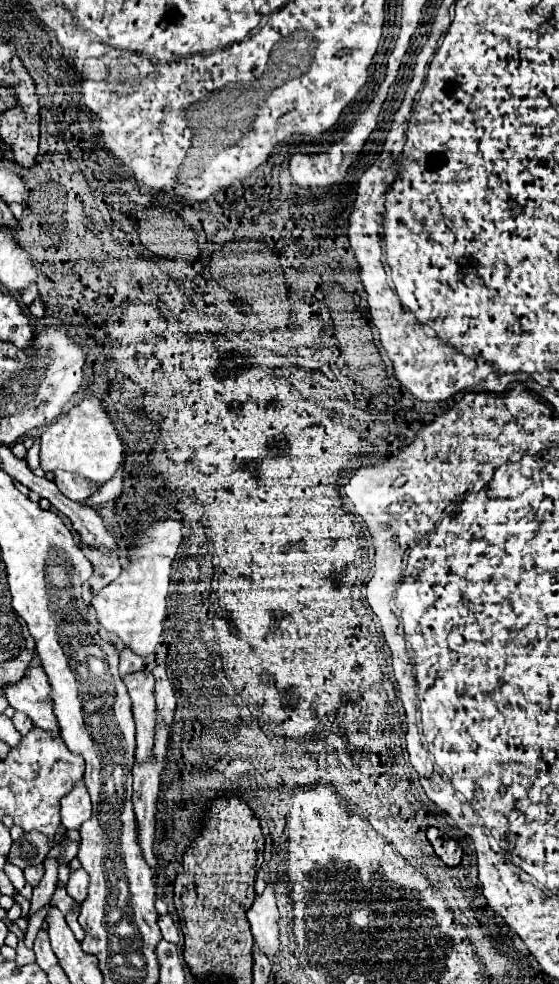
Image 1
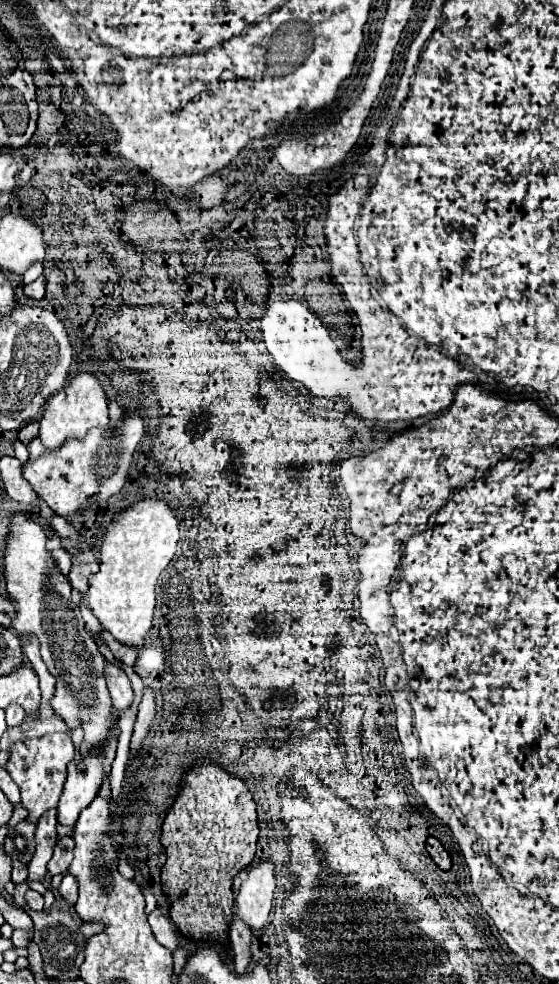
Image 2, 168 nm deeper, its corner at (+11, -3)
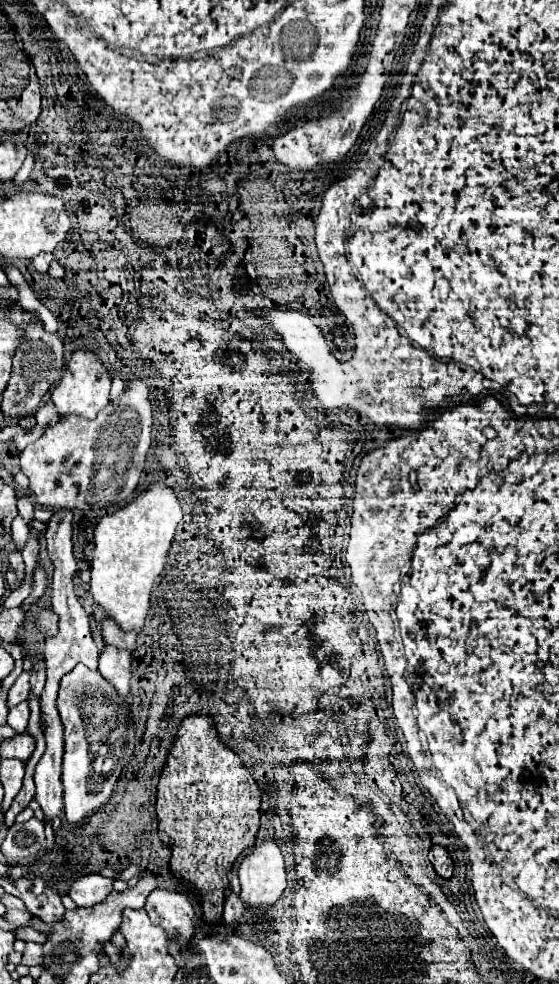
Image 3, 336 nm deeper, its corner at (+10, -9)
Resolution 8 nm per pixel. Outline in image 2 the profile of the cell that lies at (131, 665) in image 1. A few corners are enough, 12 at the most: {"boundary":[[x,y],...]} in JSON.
{"boundary":[[102,631],[112,655],[126,665],[134,665],[136,651],[118,643],[108,631]]}

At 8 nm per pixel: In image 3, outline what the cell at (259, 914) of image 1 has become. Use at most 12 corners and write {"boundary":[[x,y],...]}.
{"boundary":[[263,839],[239,865],[241,899],[273,905],[287,887],[281,849]]}

